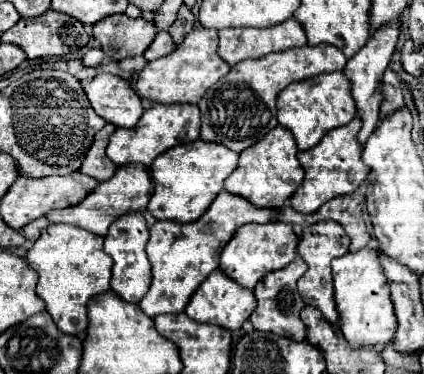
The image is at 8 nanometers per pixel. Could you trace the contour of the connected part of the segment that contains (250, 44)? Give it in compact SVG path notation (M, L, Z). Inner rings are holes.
M289 18L277 26L267 28L225 28L219 32L219 56L231 66L247 58L261 58L271 52L281 52L285 48L295 48L303 44L307 44L307 36L303 26L295 18Z

